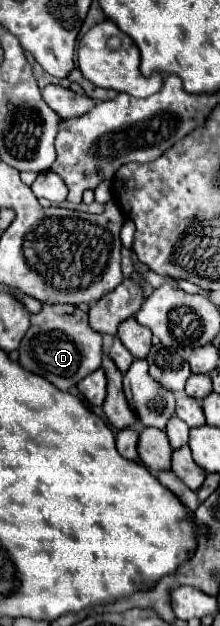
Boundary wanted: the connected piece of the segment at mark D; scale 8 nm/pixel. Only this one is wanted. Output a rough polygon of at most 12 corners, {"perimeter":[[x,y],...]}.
{"perimeter":[[78,306],[32,314],[20,364],[70,390],[102,364]]}

